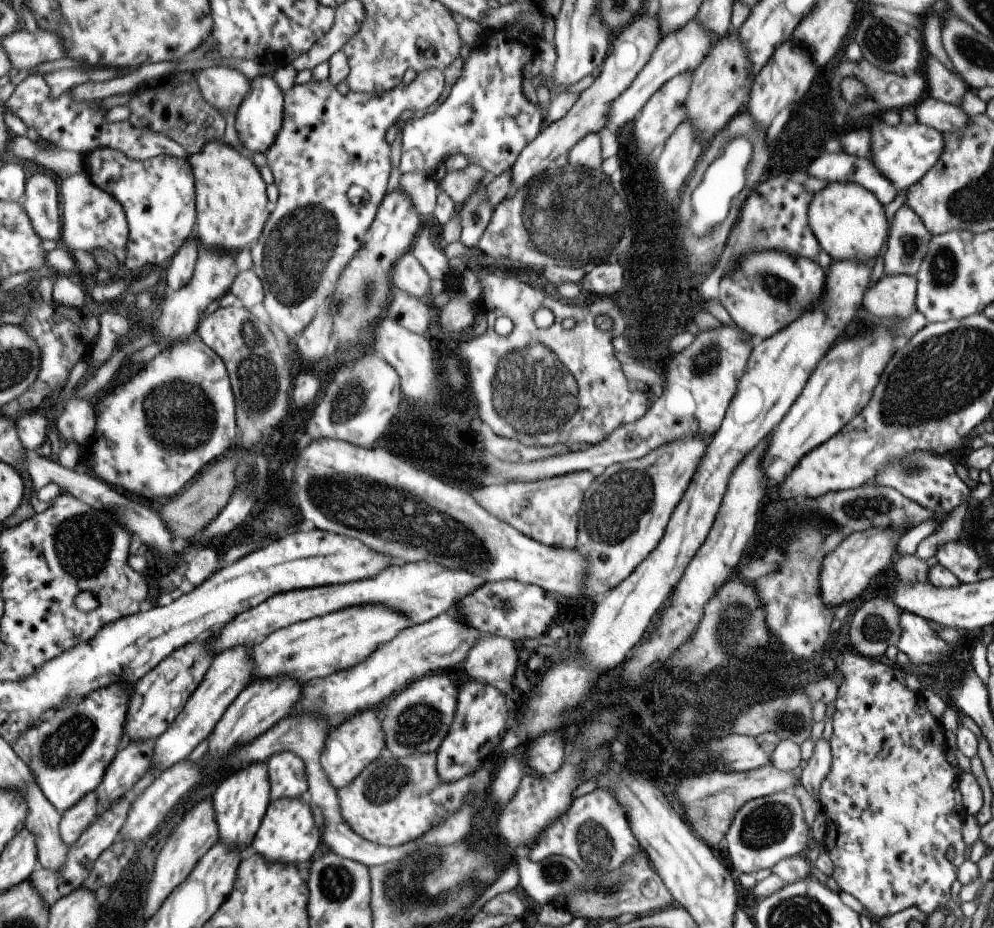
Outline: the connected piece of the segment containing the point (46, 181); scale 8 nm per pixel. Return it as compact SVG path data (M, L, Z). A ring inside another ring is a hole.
M37 171L28 178L23 207L28 211L37 234L45 241L61 240L61 201L59 184Z

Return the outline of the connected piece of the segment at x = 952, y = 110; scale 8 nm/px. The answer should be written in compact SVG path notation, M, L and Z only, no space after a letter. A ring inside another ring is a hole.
M924 95L910 108L917 123L934 128L937 132L954 131L962 127L967 115L958 107Z

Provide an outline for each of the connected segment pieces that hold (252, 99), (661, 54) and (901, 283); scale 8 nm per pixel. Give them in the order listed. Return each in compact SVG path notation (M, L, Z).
M264 75L252 81L252 92L236 112L236 129L242 144L249 152L266 154L275 144L278 134L284 128L284 93L273 76Z
M697 18L689 20L680 29L674 30L672 33L664 34L645 66L639 70L631 84L621 94L618 94L617 98L614 98L614 101L610 104L607 116L608 122L605 127L609 126L617 131L627 122L633 121L645 102L647 102L647 99L666 80L677 76L683 71L693 70L705 58L711 42L712 40L706 28Z
M884 275L862 296L862 308L877 318L907 318L914 308L916 277Z

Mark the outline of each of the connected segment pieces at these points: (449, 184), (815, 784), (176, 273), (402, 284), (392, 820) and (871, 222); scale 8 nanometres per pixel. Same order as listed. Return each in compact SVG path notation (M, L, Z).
M468 164L463 170L447 172L439 180L438 191L447 194L455 206L461 206L477 184L483 184L489 179L489 175L482 170L481 166Z
M819 737L815 740L812 754L802 768L799 784L813 797L818 794L820 782L830 767L830 746L828 740Z
M196 235L192 236L172 258L166 270L166 284L169 289L182 289L194 275L194 270L200 253L201 242Z
M411 252L401 257L392 269L392 285L398 290L407 292L409 296L426 303L432 298L430 280L429 274L423 270L423 266Z
M434 752L403 757L395 762L397 770L391 770L391 758L383 762L381 756L371 761L351 785L338 790L345 820L369 842L396 847L414 841L437 827L462 807L469 794L476 795L474 810L479 810L488 796L493 777L491 762L485 762L479 769L460 779L442 781L438 777L435 761Z
M856 182L827 183L819 192L812 194L807 207L807 222L819 246L833 261L863 261L872 266L881 252L887 234L884 206Z

